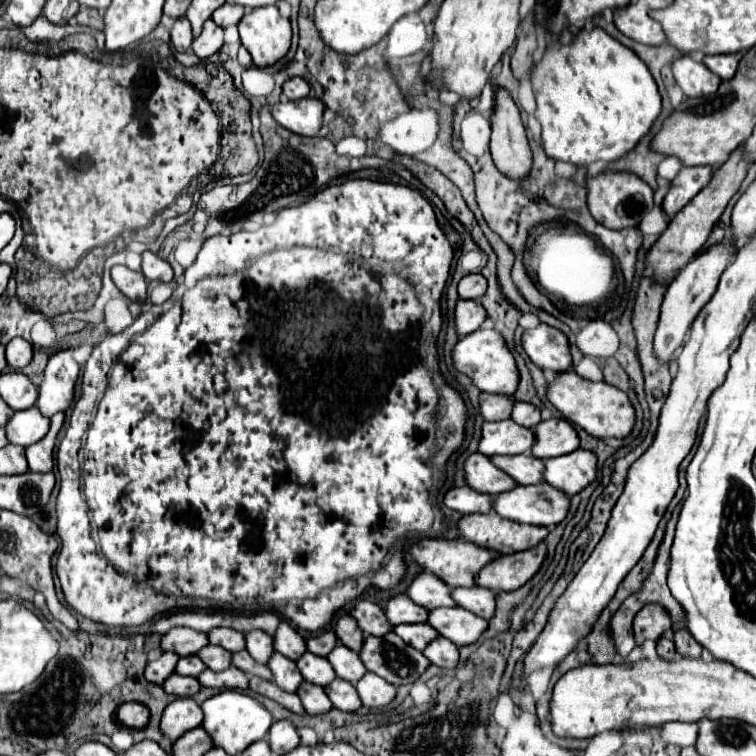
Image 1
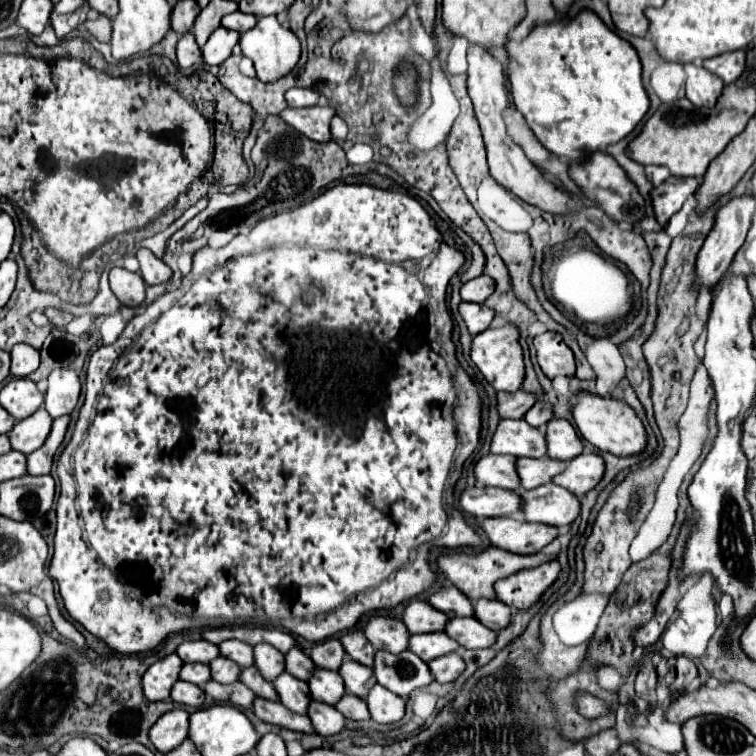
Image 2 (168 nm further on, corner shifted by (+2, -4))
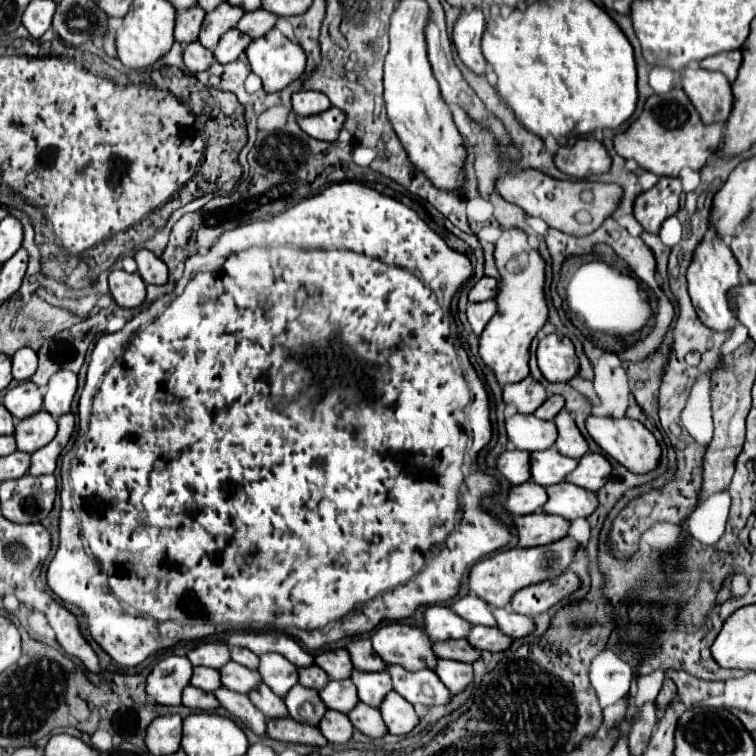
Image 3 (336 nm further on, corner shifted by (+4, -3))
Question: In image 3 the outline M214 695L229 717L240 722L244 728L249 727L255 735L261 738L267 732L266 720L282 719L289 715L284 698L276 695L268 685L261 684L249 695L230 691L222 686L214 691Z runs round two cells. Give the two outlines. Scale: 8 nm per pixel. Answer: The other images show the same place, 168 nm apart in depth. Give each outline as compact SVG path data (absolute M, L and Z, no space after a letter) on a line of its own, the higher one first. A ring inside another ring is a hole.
M261 684L257 690L251 691L248 697L254 707L264 715L265 720L282 719L289 715L284 698L276 695L268 685Z
M224 686L214 691L214 695L219 700L221 708L229 714L229 717L240 722L244 728L249 727L255 735L261 738L266 735L267 724L264 715L257 710L257 707L254 707L248 695L230 691Z

